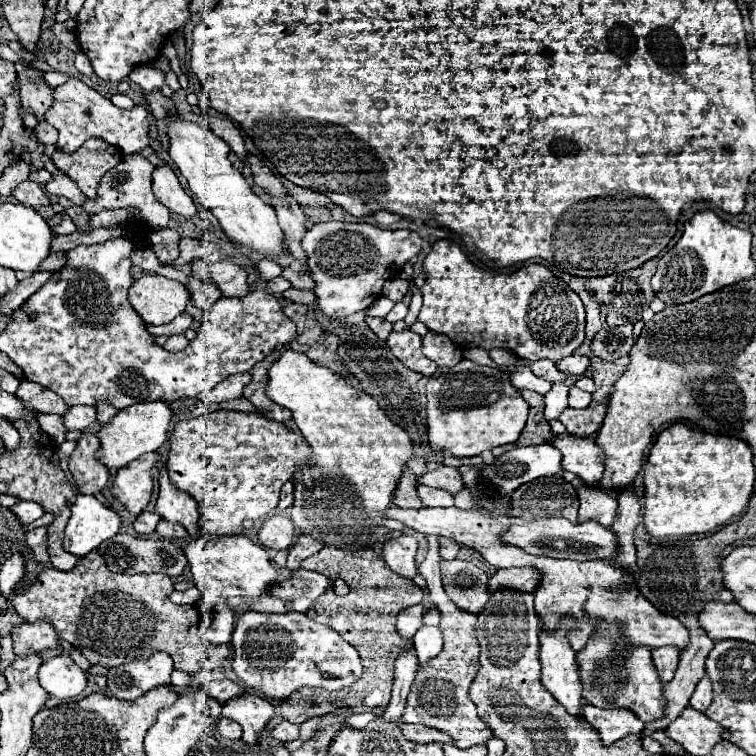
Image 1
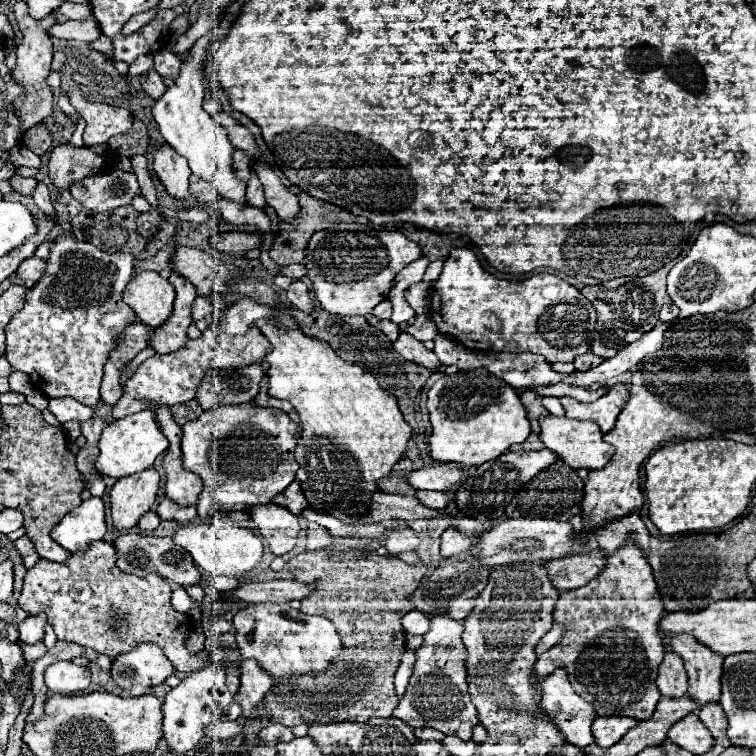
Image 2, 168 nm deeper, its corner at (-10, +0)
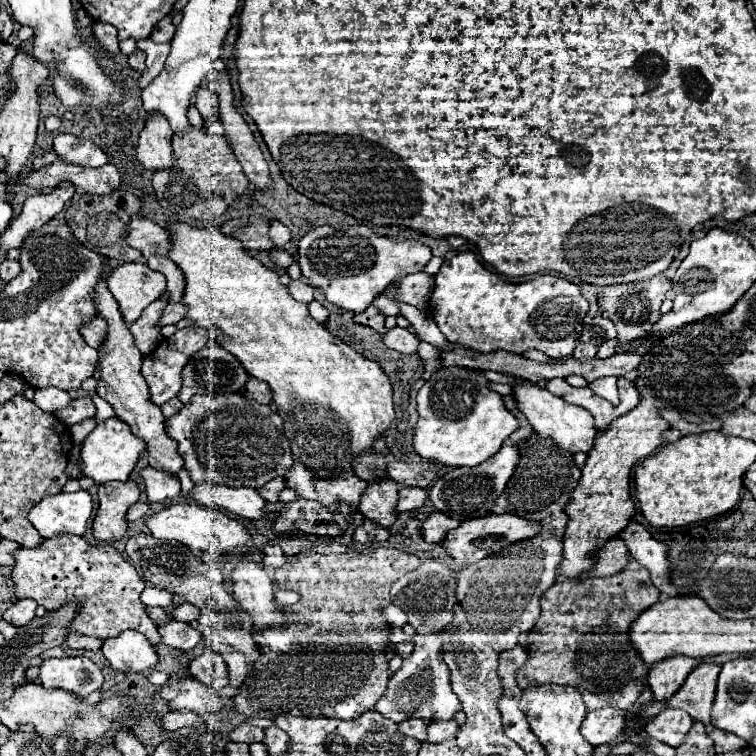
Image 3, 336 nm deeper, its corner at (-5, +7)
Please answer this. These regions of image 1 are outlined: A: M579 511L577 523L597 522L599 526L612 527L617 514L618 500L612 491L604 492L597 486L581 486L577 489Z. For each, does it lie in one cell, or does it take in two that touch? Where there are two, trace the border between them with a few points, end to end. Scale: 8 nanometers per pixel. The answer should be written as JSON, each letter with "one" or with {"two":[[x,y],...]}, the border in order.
{"A":"one"}

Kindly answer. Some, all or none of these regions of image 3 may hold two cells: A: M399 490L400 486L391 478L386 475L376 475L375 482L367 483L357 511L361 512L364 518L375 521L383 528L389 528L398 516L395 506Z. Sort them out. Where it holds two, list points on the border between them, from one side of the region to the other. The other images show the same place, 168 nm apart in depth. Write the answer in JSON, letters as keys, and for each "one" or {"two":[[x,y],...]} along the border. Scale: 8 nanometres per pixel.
{"A":"one"}

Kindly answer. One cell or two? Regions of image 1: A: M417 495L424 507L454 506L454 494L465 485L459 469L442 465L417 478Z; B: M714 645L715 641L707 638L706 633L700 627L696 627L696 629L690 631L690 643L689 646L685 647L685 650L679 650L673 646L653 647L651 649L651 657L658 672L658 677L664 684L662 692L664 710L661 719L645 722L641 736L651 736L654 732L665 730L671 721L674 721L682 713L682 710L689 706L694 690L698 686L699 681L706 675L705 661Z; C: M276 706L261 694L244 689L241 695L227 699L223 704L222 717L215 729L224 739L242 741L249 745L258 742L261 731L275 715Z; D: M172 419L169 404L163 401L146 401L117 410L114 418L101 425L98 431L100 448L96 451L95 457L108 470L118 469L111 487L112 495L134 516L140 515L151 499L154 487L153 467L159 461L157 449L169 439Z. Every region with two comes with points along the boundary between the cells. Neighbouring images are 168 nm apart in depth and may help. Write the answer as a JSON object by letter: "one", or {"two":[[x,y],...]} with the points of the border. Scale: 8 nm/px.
{"A":{"two":[[419,484],[445,489],[452,495]]},"B":{"two":[[681,650],[678,656],[677,668],[673,676],[664,684]]},"C":{"two":[[222,716],[231,718],[242,729],[241,737]]},"D":{"two":[[156,452],[150,451],[145,453],[118,469]]}}

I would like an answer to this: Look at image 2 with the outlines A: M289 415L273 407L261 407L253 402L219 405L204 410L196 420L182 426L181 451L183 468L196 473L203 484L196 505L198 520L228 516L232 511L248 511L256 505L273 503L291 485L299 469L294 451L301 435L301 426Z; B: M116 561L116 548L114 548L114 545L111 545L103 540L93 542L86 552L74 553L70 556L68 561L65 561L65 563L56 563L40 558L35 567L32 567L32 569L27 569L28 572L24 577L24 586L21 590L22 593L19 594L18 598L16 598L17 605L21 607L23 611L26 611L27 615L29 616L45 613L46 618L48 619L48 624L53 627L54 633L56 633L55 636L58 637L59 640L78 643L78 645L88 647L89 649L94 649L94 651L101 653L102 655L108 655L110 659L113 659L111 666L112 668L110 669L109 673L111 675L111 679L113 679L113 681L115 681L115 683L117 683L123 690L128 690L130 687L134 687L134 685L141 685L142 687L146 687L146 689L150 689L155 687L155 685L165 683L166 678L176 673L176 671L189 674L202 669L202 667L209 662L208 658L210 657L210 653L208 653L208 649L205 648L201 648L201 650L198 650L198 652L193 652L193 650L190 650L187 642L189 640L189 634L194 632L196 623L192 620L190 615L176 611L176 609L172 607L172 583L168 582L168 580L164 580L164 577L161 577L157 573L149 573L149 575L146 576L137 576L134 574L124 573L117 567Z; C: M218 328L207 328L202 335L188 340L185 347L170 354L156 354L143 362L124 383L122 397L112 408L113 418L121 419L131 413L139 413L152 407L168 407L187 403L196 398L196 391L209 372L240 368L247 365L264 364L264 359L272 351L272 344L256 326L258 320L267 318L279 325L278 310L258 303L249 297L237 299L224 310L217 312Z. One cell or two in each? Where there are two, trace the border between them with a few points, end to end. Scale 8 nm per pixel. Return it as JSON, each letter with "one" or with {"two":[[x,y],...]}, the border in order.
{"A":"one","B":{"two":[[113,660],[122,652],[132,650],[141,642],[148,642],[155,644],[176,670]]},"C":"one"}

